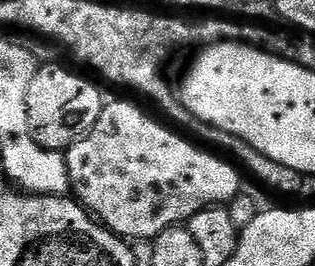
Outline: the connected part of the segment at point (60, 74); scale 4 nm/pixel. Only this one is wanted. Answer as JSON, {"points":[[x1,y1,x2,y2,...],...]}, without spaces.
{"points":[[39,67,38,72,32,78,32,86,28,86,28,126,32,138,41,148,48,148,51,152,62,152,77,142,82,136,87,136,96,126,96,118,100,118,104,107,102,92,90,80,85,80,82,76,77,76,74,72,69,72,66,68,46,68]]}

